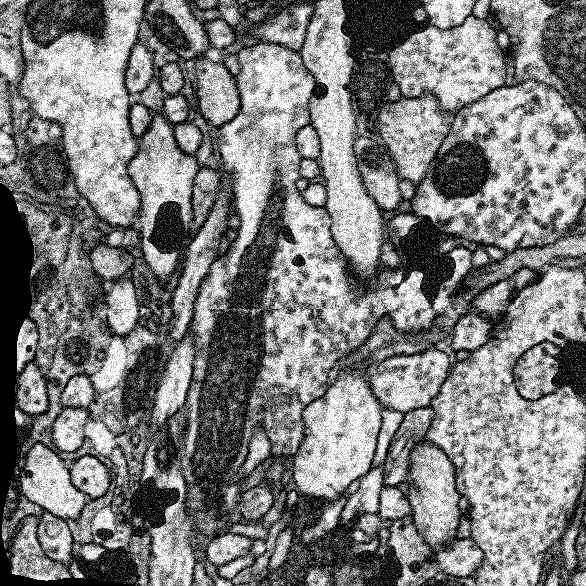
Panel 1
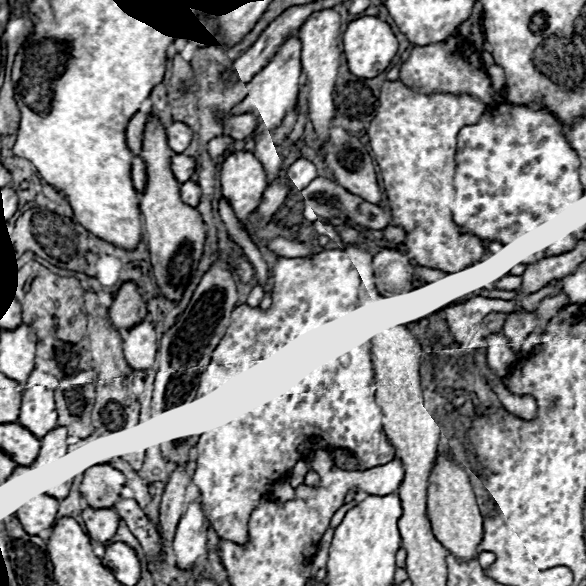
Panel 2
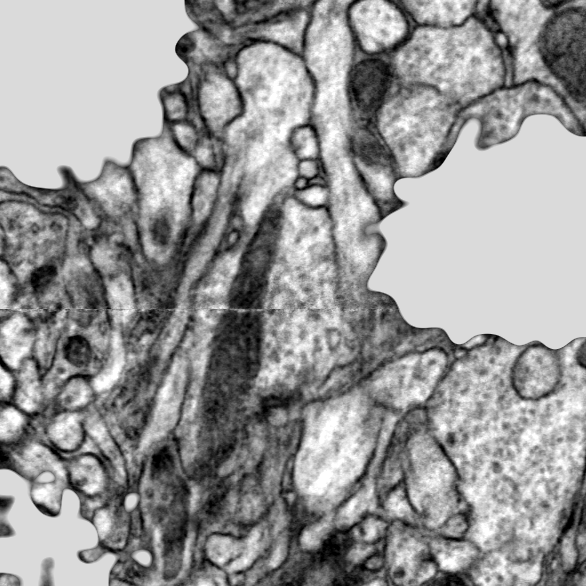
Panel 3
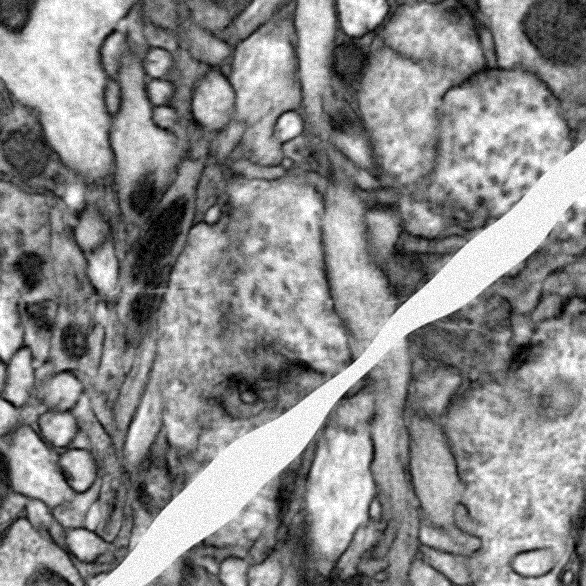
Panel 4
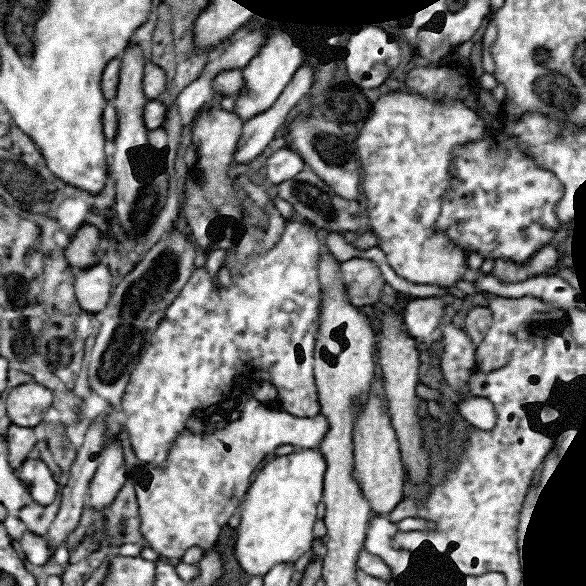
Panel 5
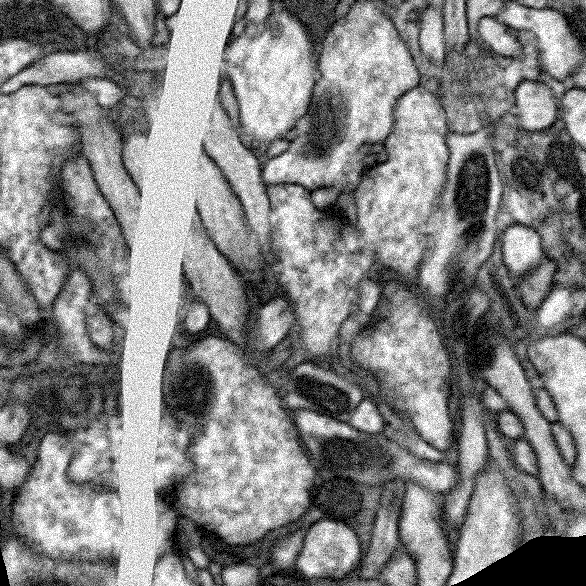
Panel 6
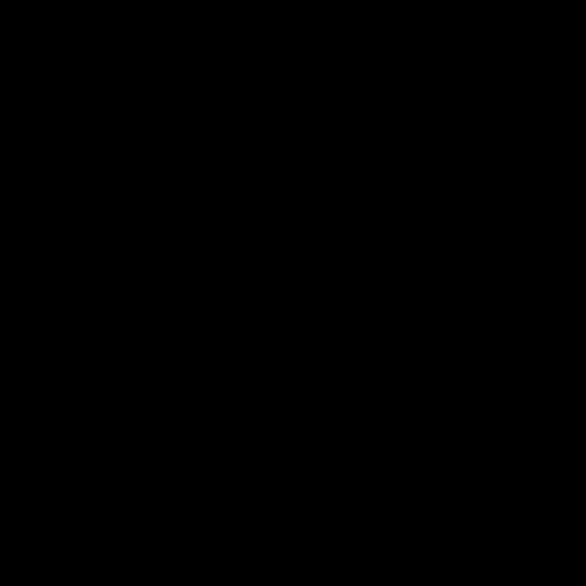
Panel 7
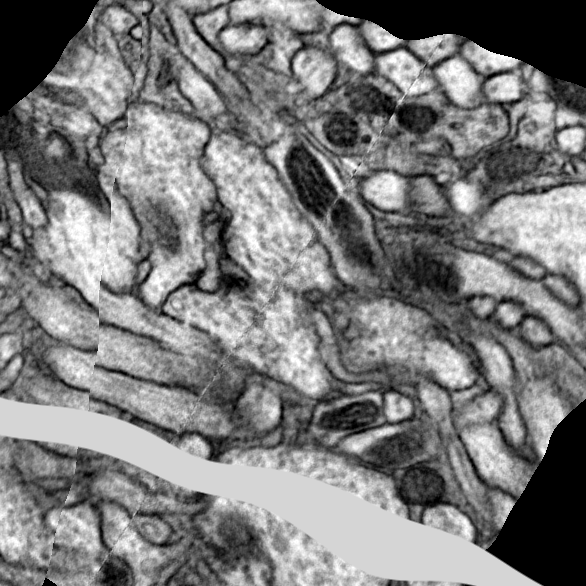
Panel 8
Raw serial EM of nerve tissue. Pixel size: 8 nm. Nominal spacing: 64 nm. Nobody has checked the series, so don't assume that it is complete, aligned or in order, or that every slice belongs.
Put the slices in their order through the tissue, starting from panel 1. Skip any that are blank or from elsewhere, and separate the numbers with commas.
1, 3, 4, 2, 5, 8, 6

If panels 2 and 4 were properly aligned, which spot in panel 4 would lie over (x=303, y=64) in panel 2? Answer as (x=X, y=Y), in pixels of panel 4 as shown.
(x=297, y=23)

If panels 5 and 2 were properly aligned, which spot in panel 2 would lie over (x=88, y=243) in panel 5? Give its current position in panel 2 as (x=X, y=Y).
(x=129, y=297)

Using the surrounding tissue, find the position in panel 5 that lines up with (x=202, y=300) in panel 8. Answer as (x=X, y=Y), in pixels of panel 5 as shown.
(x=285, y=386)

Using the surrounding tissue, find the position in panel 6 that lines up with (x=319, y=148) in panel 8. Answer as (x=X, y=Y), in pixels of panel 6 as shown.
(x=498, y=168)

